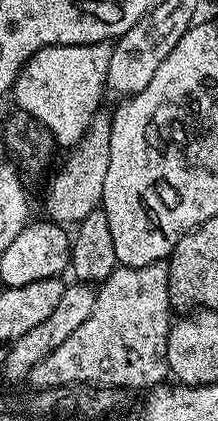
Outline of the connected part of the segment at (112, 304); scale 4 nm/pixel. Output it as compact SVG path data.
M167 262L141 267L117 265L114 273L99 284L94 313L90 313L50 357L42 357L42 361L34 365L27 382L41 391L72 389L75 383L99 385L104 389L161 386L170 375L166 341L170 326L168 311L172 310Z

